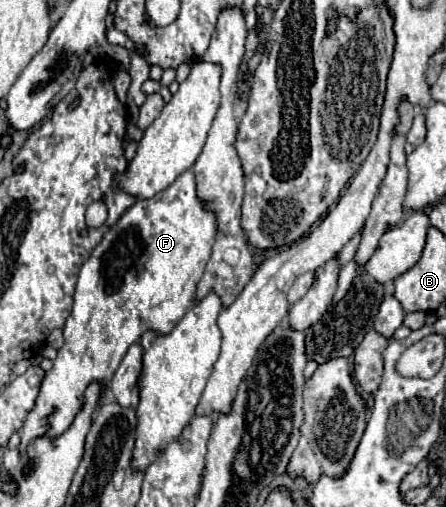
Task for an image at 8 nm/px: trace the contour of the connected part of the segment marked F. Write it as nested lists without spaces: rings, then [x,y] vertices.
[[[184,171],[168,189],[156,193],[152,199],[136,201],[120,219],[114,223],[100,245],[92,251],[90,259],[82,265],[76,293],[74,309],[64,325],[64,345],[58,351],[54,367],[46,373],[36,405],[24,421],[20,449],[28,447],[32,439],[48,433],[52,437],[64,433],[76,411],[80,411],[84,401],[84,389],[90,381],[100,381],[108,387],[116,367],[126,355],[128,347],[140,339],[148,329],[166,335],[188,311],[196,297],[196,285],[202,279],[204,267],[210,259],[214,237],[216,237],[216,215],[208,205],[196,195],[196,181],[192,171]]]

